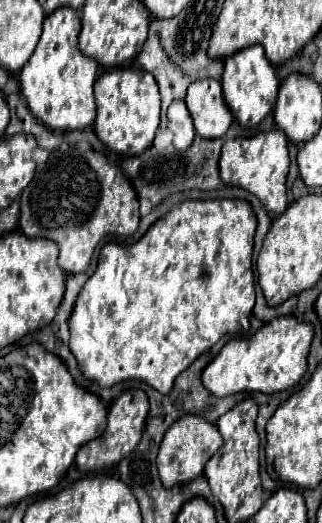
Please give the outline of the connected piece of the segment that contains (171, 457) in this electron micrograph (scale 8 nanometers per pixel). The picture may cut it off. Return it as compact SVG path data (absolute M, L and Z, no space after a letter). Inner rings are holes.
M186 414L182 418L178 418L168 432L164 434L164 440L160 444L160 452L158 452L158 472L160 472L160 480L166 488L172 488L176 484L184 484L194 480L196 476L202 474L206 462L212 458L212 454L222 446L222 436L216 428L216 424L206 422L204 418L200 418L198 414Z

